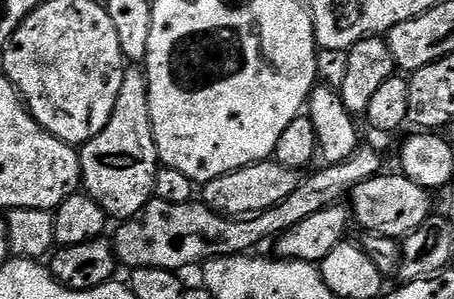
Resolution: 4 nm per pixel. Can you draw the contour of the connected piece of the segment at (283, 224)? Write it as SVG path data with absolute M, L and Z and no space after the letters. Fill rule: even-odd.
M362 144L352 152L352 156L348 156L348 160L340 160L340 164L331 166L323 165L321 169L307 178L305 175L299 181L296 192L292 192L292 196L284 196L280 204L272 204L272 208L244 218L227 218L224 214L209 210L198 200L172 204L153 197L143 210L136 212L136 216L117 223L118 231L112 234L114 256L130 270L164 268L175 272L182 272L185 266L205 264L211 258L246 256L253 251L250 250L253 246L269 238L270 241L277 239L285 230L296 228L300 220L308 220L308 216L316 216L316 212L341 203L347 192L364 184L364 180L372 180L383 173L384 166L377 152Z

